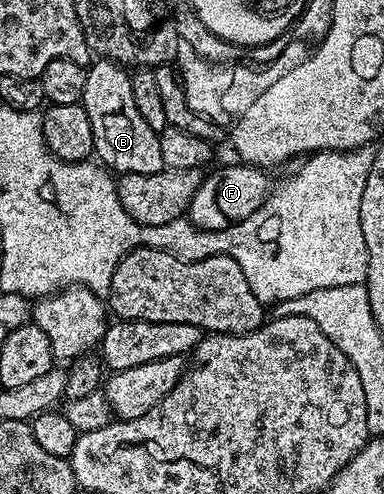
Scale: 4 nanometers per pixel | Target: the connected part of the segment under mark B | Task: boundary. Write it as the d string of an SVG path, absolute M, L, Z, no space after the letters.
M95 59L86 68L84 94L80 102L88 114L88 122L92 122L94 152L107 169L118 174L156 174L163 171L158 133L144 122L144 118L140 118L140 110L136 110L136 102L132 98L130 72L123 65L115 64L113 60Z

